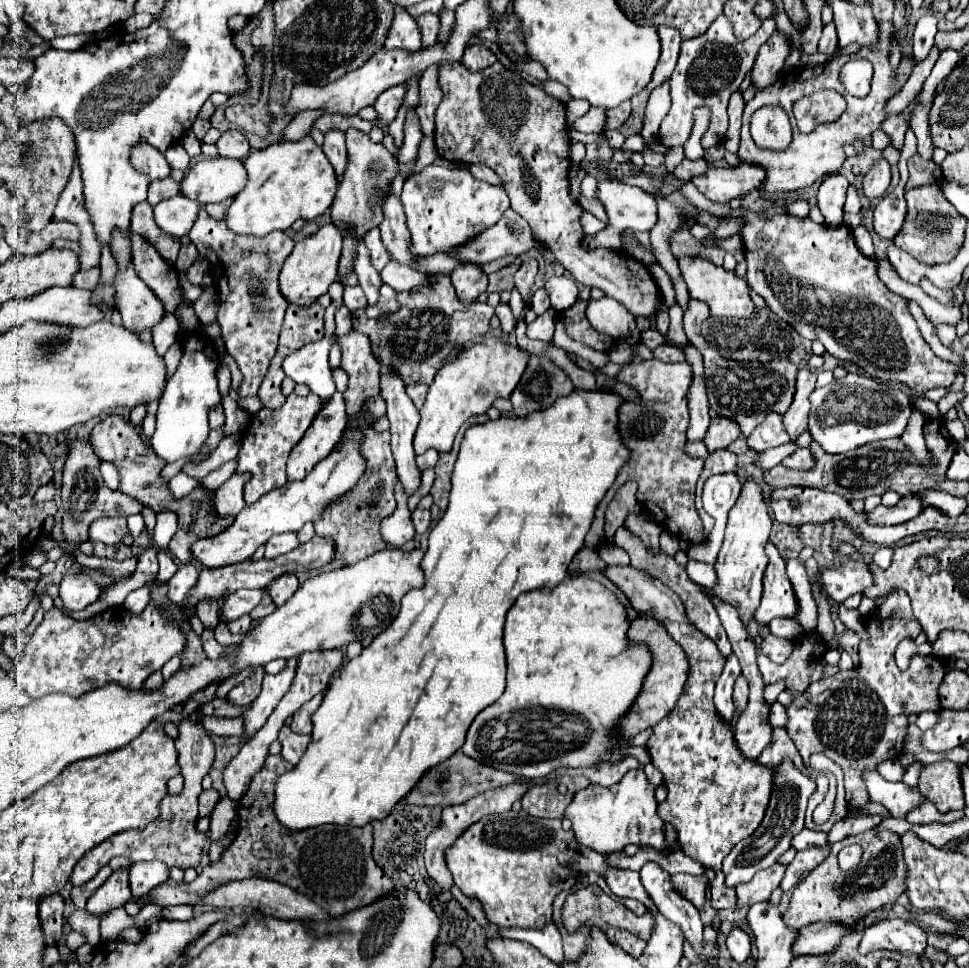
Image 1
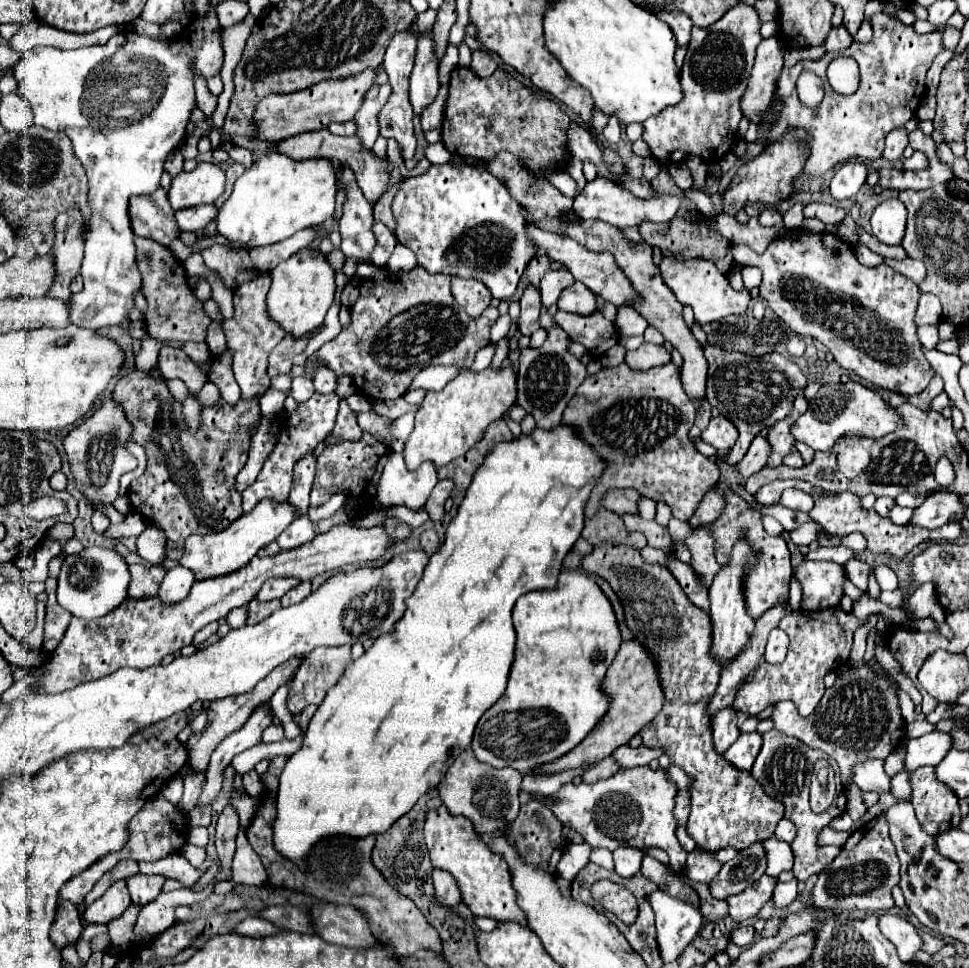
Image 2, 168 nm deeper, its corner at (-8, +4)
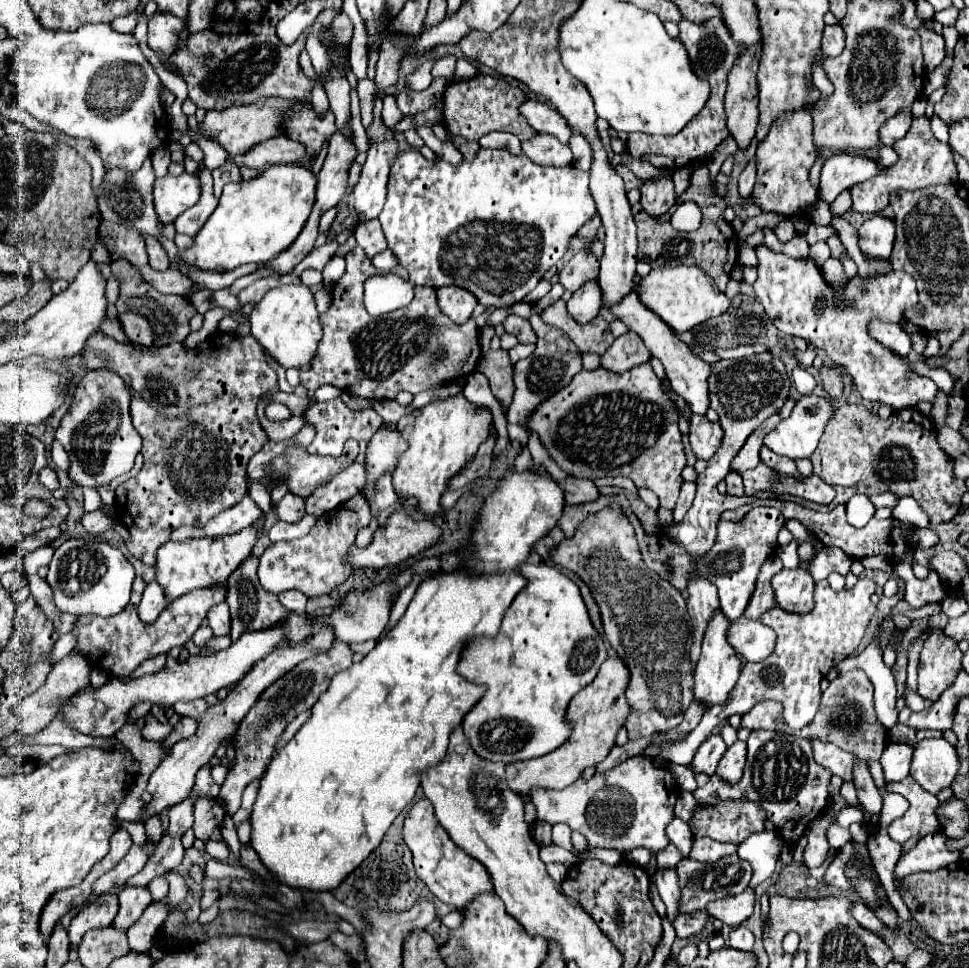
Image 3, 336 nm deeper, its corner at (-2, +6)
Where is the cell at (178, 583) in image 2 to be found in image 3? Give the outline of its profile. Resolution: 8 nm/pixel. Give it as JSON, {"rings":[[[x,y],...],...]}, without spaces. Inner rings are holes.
{"rings":[[[151,581],[147,587],[145,587],[145,591],[143,591],[143,599],[141,599],[141,603],[139,603],[139,617],[141,617],[141,621],[145,621],[145,623],[153,623],[157,617],[159,617],[159,613],[167,607],[167,593],[165,593],[165,589],[157,583],[157,581]]]}

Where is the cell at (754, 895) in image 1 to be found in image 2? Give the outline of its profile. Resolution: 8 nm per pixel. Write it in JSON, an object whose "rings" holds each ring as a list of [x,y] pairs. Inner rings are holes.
{"rings":[[[763,875],[759,881],[755,881],[753,885],[749,885],[743,893],[727,897],[729,917],[731,917],[735,923],[743,923],[743,921],[751,919],[753,915],[757,915],[759,909],[771,899],[775,883],[777,883],[775,877]]]}

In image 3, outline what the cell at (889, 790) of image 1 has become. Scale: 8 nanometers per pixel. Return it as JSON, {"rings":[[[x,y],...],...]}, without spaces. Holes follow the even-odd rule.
{"rings":[[[811,741],[811,743],[813,743],[813,755],[821,765],[831,769],[831,773],[839,775],[843,781],[853,781],[855,757],[851,753],[845,753],[835,745],[825,745],[821,741]]]}

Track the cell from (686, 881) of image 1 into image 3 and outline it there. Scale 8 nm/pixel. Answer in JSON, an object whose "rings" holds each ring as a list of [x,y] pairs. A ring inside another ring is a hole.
{"rings":[[[695,839],[693,849],[689,853],[689,859],[701,861],[701,863],[715,863],[725,855],[731,855],[737,851],[737,845],[729,845],[729,843],[721,843],[721,841],[713,841],[713,839]]]}

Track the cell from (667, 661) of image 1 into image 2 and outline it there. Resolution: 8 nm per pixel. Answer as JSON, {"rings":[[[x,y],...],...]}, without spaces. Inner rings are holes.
{"rings":[[[633,639],[621,645],[615,661],[607,669],[607,675],[603,681],[603,691],[611,699],[609,709],[603,715],[603,719],[593,727],[593,731],[583,739],[583,743],[579,743],[579,747],[575,747],[567,755],[563,755],[563,759],[551,761],[543,767],[535,767],[535,771],[531,771],[531,773],[537,775],[537,773],[547,771],[547,775],[551,775],[553,771],[565,771],[571,767],[589,765],[589,763],[597,763],[597,761],[609,757],[611,751],[615,751],[623,743],[629,743],[629,739],[633,735],[637,735],[641,731],[641,727],[651,723],[651,719],[661,711],[661,707],[665,703],[665,695],[663,695],[663,689],[661,689],[661,683],[659,683],[659,677],[655,671],[655,663],[647,655],[647,651]]]}

